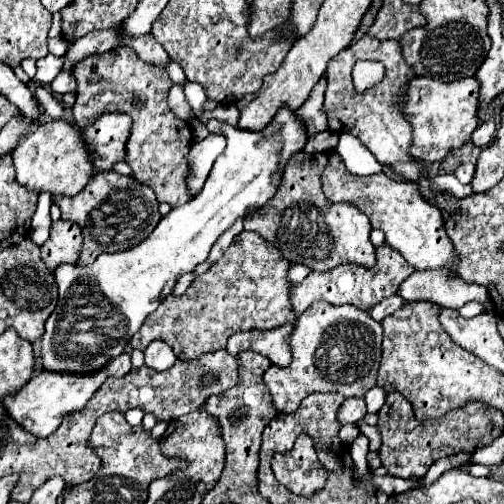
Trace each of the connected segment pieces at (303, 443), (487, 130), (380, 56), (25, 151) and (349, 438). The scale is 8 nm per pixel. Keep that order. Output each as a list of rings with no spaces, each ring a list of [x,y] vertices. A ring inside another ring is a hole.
[[[299,435],[291,451],[277,453],[271,461],[271,469],[281,485],[291,493],[305,497],[320,491],[327,480],[327,471],[321,465],[309,435]]]
[[[485,121],[485,123],[481,123],[481,125],[473,131],[473,135],[471,135],[473,145],[477,145],[477,147],[489,145],[489,143],[493,141],[493,137],[495,137],[495,129],[497,129],[495,121]]]
[[[363,35],[357,43],[349,45],[347,49],[343,49],[333,61],[329,61],[327,67],[327,91],[325,91],[325,103],[323,109],[327,113],[327,121],[329,121],[329,129],[335,133],[351,133],[355,135],[375,157],[379,163],[393,167],[403,179],[415,181],[419,183],[421,193],[439,205],[439,209],[449,209],[455,211],[457,207],[457,199],[447,195],[447,193],[439,193],[433,195],[433,191],[429,189],[427,177],[421,177],[423,169],[421,165],[415,163],[413,157],[409,157],[409,139],[411,139],[411,125],[405,121],[403,111],[397,109],[395,101],[403,95],[403,87],[409,79],[413,79],[413,71],[411,67],[405,63],[403,55],[401,55],[401,45],[397,39],[391,41],[377,41],[373,37]],[[357,61],[381,61],[387,67],[387,77],[383,79],[383,83],[379,83],[375,89],[367,91],[367,93],[357,93],[355,85],[353,85],[353,77],[351,77],[351,69]]]
[[[63,119],[39,123],[35,131],[31,131],[21,141],[21,145],[15,147],[15,151],[11,151],[11,157],[17,171],[17,183],[23,187],[29,187],[37,195],[41,191],[49,191],[53,197],[77,195],[95,171],[95,167],[89,161],[89,149],[81,141],[79,129],[75,125],[69,125]]]
[[[347,424],[341,427],[338,436],[343,444],[350,445],[359,434],[360,431],[356,424]]]

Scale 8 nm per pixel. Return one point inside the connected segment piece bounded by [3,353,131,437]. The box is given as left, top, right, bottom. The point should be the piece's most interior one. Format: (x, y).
(41, 405)

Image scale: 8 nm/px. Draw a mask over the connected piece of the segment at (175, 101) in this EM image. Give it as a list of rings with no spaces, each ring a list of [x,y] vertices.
[[[173,83],[171,89],[169,89],[169,107],[171,107],[171,111],[173,111],[179,119],[183,119],[183,121],[195,119],[193,113],[191,113],[191,109],[189,109],[189,105],[187,105],[187,101],[185,101],[183,89],[181,89],[181,85],[177,85],[177,83]]]

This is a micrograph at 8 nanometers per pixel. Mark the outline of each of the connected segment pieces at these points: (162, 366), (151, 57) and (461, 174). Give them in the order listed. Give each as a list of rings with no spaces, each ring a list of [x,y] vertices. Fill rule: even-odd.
[[[151,341],[145,349],[145,365],[155,371],[167,371],[173,367],[177,357],[173,357],[173,349],[163,341]]]
[[[151,35],[137,37],[137,39],[127,39],[125,45],[133,47],[137,51],[137,55],[147,63],[155,63],[155,65],[165,67],[167,61],[169,61],[169,55],[165,53],[165,49]]]
[[[461,163],[457,169],[455,169],[455,177],[461,181],[461,183],[469,183],[473,179],[473,171],[475,171],[475,165],[473,163]]]

